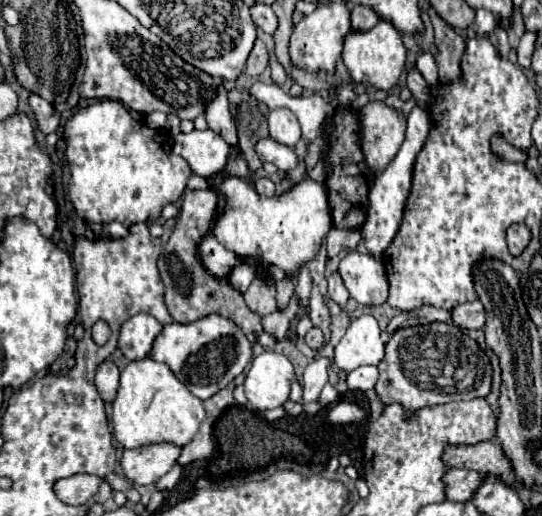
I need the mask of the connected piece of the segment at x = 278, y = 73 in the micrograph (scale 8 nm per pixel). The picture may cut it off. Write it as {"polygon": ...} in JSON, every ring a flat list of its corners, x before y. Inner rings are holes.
{"polygon":[[270,55,269,57,269,67,271,68,272,80,278,85,283,84,287,79,287,75,274,55]]}

